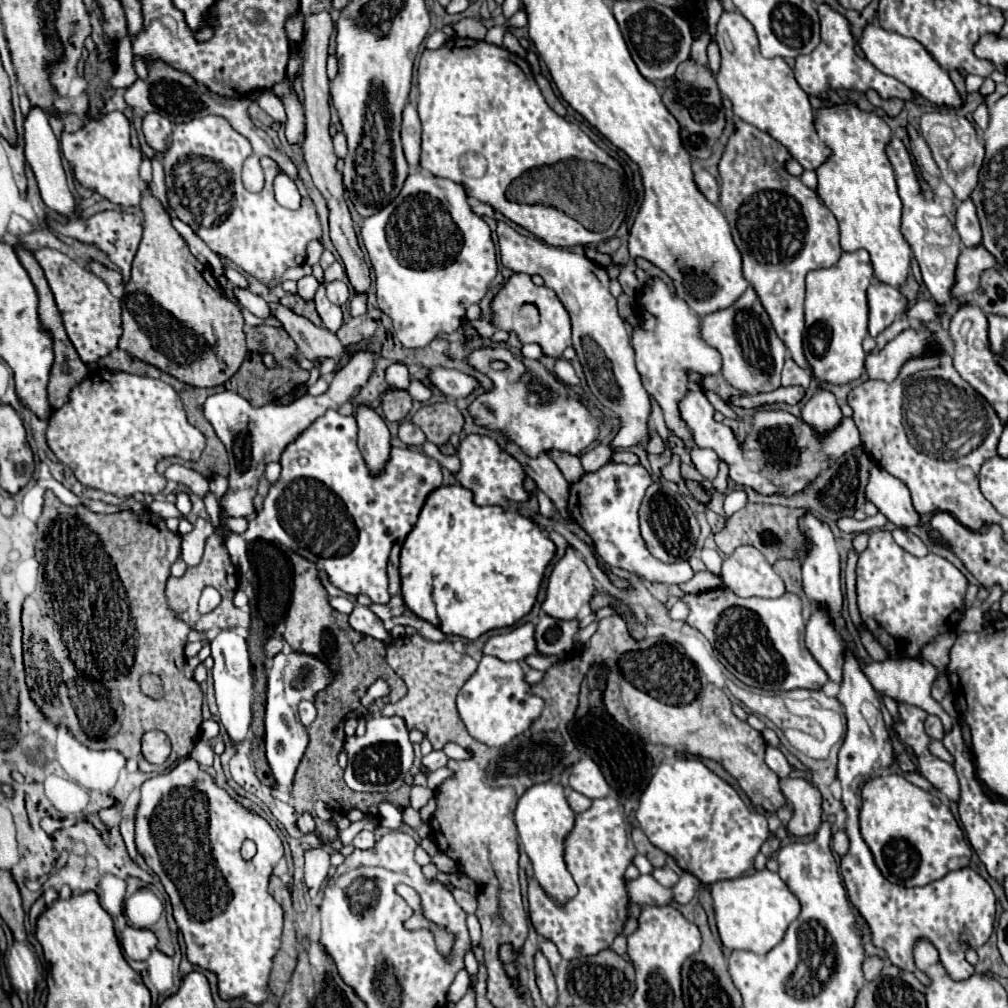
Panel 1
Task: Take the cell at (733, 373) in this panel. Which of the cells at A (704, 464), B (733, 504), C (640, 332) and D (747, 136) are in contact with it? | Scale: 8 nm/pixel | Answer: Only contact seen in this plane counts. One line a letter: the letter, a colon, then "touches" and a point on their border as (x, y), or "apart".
A: apart
B: apart
C: touches (709, 345)
D: touches (769, 318)

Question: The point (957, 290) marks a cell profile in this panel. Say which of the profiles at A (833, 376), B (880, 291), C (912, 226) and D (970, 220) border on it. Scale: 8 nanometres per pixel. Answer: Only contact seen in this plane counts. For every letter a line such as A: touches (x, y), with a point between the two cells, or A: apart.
A: apart
B: apart
C: touches (953, 276)
D: touches (972, 247)

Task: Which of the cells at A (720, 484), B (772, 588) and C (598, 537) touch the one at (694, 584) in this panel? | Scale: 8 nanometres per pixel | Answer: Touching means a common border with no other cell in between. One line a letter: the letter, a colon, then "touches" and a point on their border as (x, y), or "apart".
A: apart
B: touches (722, 580)
C: touches (688, 580)

